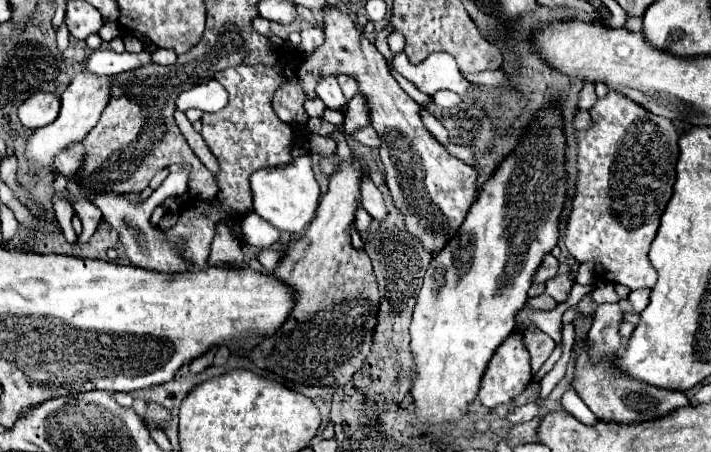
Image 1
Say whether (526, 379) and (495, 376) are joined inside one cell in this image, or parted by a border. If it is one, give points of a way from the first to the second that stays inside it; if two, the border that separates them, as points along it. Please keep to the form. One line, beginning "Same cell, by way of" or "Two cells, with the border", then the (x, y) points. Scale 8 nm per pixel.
Same cell, by way of (496, 374)

